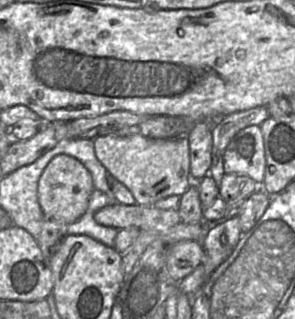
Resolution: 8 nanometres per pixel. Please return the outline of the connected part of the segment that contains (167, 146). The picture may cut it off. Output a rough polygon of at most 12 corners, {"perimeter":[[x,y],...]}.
{"perimeter":[[101,135],[94,152],[138,205],[192,184],[187,137]]}

